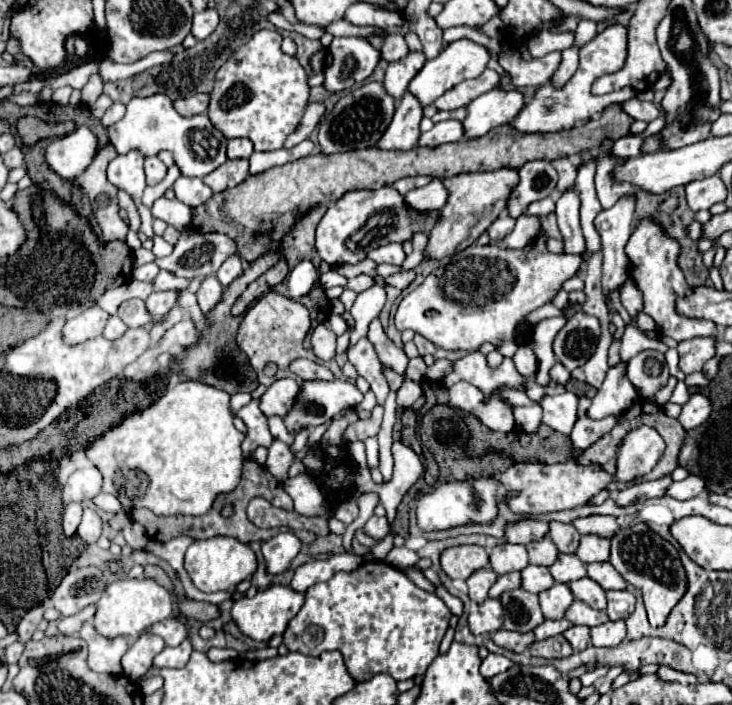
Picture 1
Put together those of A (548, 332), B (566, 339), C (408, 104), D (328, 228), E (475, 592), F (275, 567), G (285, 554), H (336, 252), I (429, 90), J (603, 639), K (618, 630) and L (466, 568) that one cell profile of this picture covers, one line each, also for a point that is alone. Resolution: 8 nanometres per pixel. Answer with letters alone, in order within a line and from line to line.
A
B
C
D H
E
F G
I
J K
L

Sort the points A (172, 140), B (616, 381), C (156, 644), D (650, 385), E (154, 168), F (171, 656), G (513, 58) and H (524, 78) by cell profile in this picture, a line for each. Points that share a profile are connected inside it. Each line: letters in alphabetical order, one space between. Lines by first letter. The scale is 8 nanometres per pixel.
A
B
C
D
E
F
G H

